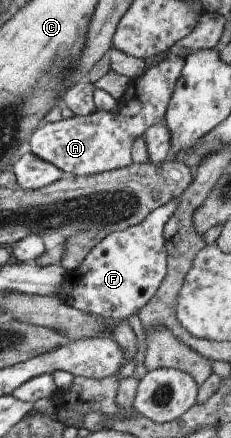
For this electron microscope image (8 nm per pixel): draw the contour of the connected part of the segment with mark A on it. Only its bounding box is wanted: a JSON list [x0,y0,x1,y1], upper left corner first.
[26,51,184,177]

